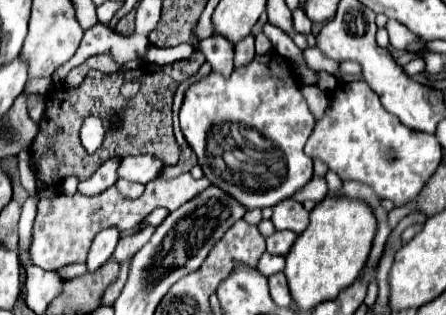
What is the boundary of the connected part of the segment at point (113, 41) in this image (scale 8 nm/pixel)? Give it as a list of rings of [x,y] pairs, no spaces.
[[[94,25],[88,31],[84,31],[84,39],[78,47],[78,51],[74,53],[74,57],[70,61],[66,61],[66,65],[60,65],[52,75],[54,88],[62,91],[62,83],[64,83],[68,71],[78,67],[80,63],[84,63],[88,57],[98,55],[98,53],[110,53],[118,63],[126,63],[126,61],[142,61],[142,55],[148,49],[148,33],[134,33],[130,37],[118,35],[114,33],[108,25]]]

